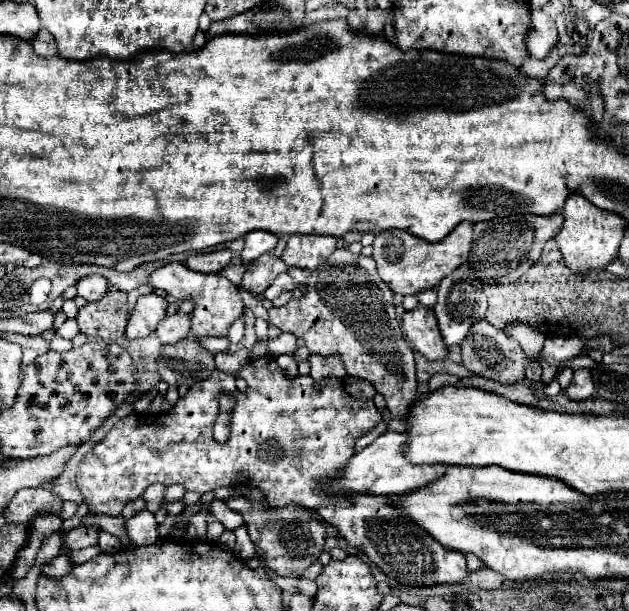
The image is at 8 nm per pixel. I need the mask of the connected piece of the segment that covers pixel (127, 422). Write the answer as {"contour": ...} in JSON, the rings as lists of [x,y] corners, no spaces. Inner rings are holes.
{"contour":[[[262,356],[262,358],[254,358],[254,360],[250,360],[248,364],[244,364],[244,368],[242,368],[238,374],[226,374],[226,372],[214,370],[212,376],[208,376],[208,378],[202,380],[202,382],[196,382],[196,384],[188,390],[188,394],[182,396],[182,398],[174,404],[174,408],[172,408],[168,414],[128,414],[128,416],[122,416],[122,418],[108,430],[108,434],[104,436],[104,440],[98,442],[90,452],[84,454],[82,462],[78,464],[76,482],[78,482],[78,488],[80,488],[82,496],[84,496],[84,502],[88,504],[90,512],[94,512],[94,514],[108,514],[108,516],[120,516],[122,510],[124,510],[124,506],[126,506],[128,502],[132,502],[132,500],[136,500],[136,498],[142,498],[144,490],[146,490],[150,484],[156,484],[156,482],[160,482],[160,484],[164,484],[164,486],[180,484],[180,486],[184,486],[186,490],[194,490],[194,492],[200,492],[200,494],[212,492],[212,490],[216,490],[216,488],[220,488],[220,486],[232,486],[232,484],[234,484],[234,486],[250,486],[250,488],[262,490],[262,492],[266,494],[266,498],[268,498],[268,506],[272,506],[272,508],[280,508],[280,506],[286,506],[286,504],[294,502],[294,504],[300,504],[300,506],[304,506],[304,508],[308,508],[308,510],[316,510],[318,516],[320,516],[324,522],[332,524],[332,526],[340,532],[340,536],[348,540],[348,544],[352,544],[354,548],[360,546],[360,550],[362,550],[388,578],[394,578],[394,580],[398,580],[398,582],[402,582],[402,584],[408,584],[408,586],[434,586],[434,584],[458,582],[458,580],[466,578],[466,576],[468,576],[468,568],[466,568],[466,558],[464,558],[464,554],[462,554],[462,552],[456,552],[456,550],[450,550],[450,548],[444,548],[442,544],[438,544],[428,532],[424,532],[424,528],[416,526],[416,524],[414,524],[412,520],[408,520],[402,512],[398,512],[398,510],[394,508],[394,502],[392,502],[390,496],[386,498],[386,496],[370,496],[370,494],[354,494],[354,492],[348,492],[348,500],[346,500],[346,492],[326,488],[326,480],[332,480],[332,476],[334,476],[334,478],[340,476],[342,468],[346,468],[348,460],[350,460],[352,454],[354,454],[356,440],[358,440],[362,434],[374,430],[374,426],[376,426],[380,420],[382,420],[382,414],[376,410],[374,402],[372,402],[372,400],[360,402],[360,400],[350,398],[350,396],[346,394],[346,390],[344,390],[344,382],[342,382],[342,380],[324,378],[324,380],[316,382],[316,380],[312,380],[312,376],[298,376],[298,378],[294,378],[294,380],[288,380],[288,378],[282,374],[280,366],[276,364],[276,360],[274,360],[272,356]],[[222,392],[234,394],[234,396],[236,396],[236,402],[238,402],[236,408],[234,408],[234,414],[232,414],[232,424],[230,424],[232,434],[230,434],[230,440],[228,440],[226,444],[218,444],[218,442],[212,438],[212,426],[214,426],[214,420],[216,420],[216,416],[218,416],[218,394],[222,394]]]}

